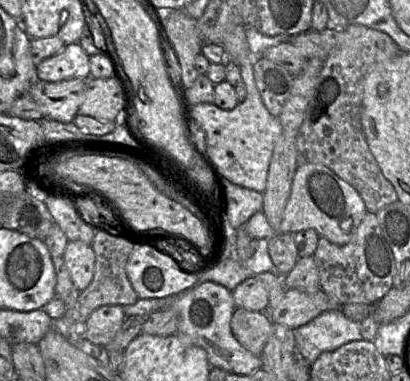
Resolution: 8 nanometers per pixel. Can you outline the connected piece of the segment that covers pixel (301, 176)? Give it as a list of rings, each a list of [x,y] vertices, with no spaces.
[[[304,164],[296,169],[280,233],[314,229],[320,237],[336,245],[345,245],[355,235],[366,213],[363,199],[350,184],[322,164]]]

